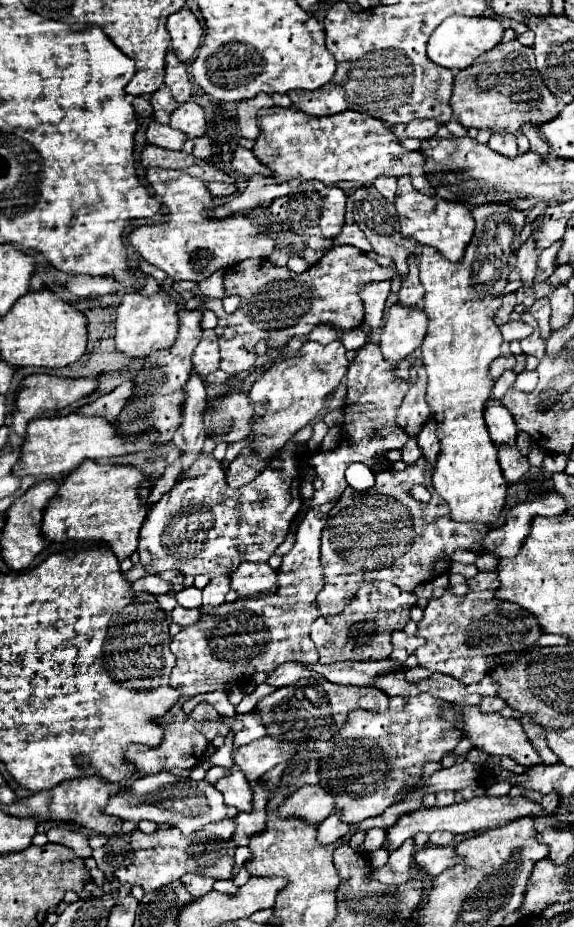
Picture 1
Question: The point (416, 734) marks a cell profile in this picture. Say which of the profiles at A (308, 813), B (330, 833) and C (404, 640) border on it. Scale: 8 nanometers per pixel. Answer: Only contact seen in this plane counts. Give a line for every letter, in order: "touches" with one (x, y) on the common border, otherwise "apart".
A: touches (329, 793)
B: touches (342, 819)
C: apart

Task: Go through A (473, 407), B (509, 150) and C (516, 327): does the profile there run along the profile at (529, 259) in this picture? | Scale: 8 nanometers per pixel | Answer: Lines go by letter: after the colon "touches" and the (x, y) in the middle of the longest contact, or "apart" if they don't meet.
A: touches (514, 265)
B: apart
C: apart

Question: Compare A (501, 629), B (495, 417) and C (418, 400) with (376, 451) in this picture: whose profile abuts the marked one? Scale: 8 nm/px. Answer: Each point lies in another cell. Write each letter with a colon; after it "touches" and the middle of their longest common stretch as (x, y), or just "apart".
A: apart
B: apart
C: touches (400, 405)

